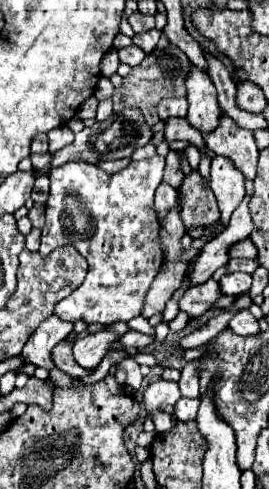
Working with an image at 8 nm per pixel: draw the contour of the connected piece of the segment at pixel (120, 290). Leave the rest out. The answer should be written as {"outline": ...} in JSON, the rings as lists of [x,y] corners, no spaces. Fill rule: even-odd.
{"outline":[[[153,156],[149,160],[131,162],[127,168],[123,168],[117,174],[107,174],[105,170],[87,162],[69,162],[65,166],[57,166],[49,170],[51,186],[45,204],[47,222],[43,226],[39,254],[47,256],[51,250],[69,244],[75,246],[75,250],[79,250],[79,254],[83,254],[83,258],[89,264],[85,284],[79,286],[61,302],[57,302],[55,316],[67,322],[83,320],[87,324],[93,322],[113,324],[119,320],[131,320],[141,314],[145,292],[149,290],[153,278],[157,276],[163,264],[163,250],[159,242],[161,224],[157,222],[157,214],[153,210],[153,194],[163,180],[163,168],[165,168],[165,158]]]}

